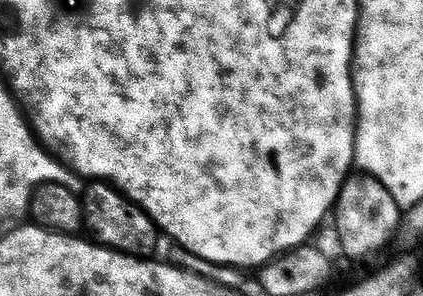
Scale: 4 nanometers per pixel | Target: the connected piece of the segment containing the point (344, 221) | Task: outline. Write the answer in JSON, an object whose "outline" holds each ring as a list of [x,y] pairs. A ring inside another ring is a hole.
{"outline":[[[352,174],[339,191],[339,203],[333,209],[334,220],[339,227],[339,244],[343,247],[344,254],[361,260],[389,243],[398,228],[400,231],[401,209],[378,178],[366,174]]]}

